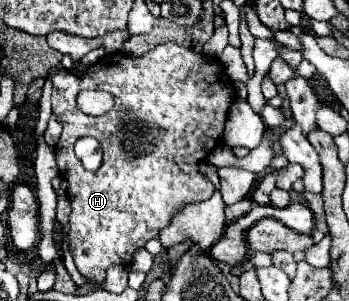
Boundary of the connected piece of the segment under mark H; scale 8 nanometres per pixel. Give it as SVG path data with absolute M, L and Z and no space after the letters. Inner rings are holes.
M166 42L144 56L108 54L92 64L86 74L74 76L60 68L52 72L52 112L62 124L62 136L56 150L56 162L60 174L68 180L68 200L72 204L70 214L70 244L72 258L80 274L96 284L102 284L106 270L112 264L128 268L132 254L146 246L148 240L158 238L158 232L170 222L170 216L188 202L202 202L214 194L212 182L200 174L198 166L206 160L214 146L222 140L224 122L228 108L234 102L234 84L224 72L224 66L210 56L198 54L176 42ZM80 90L108 90L114 96L116 110L102 116L88 116L76 106ZM80 136L94 136L102 146L102 166L94 172L84 170L80 160L74 156L74 142Z

